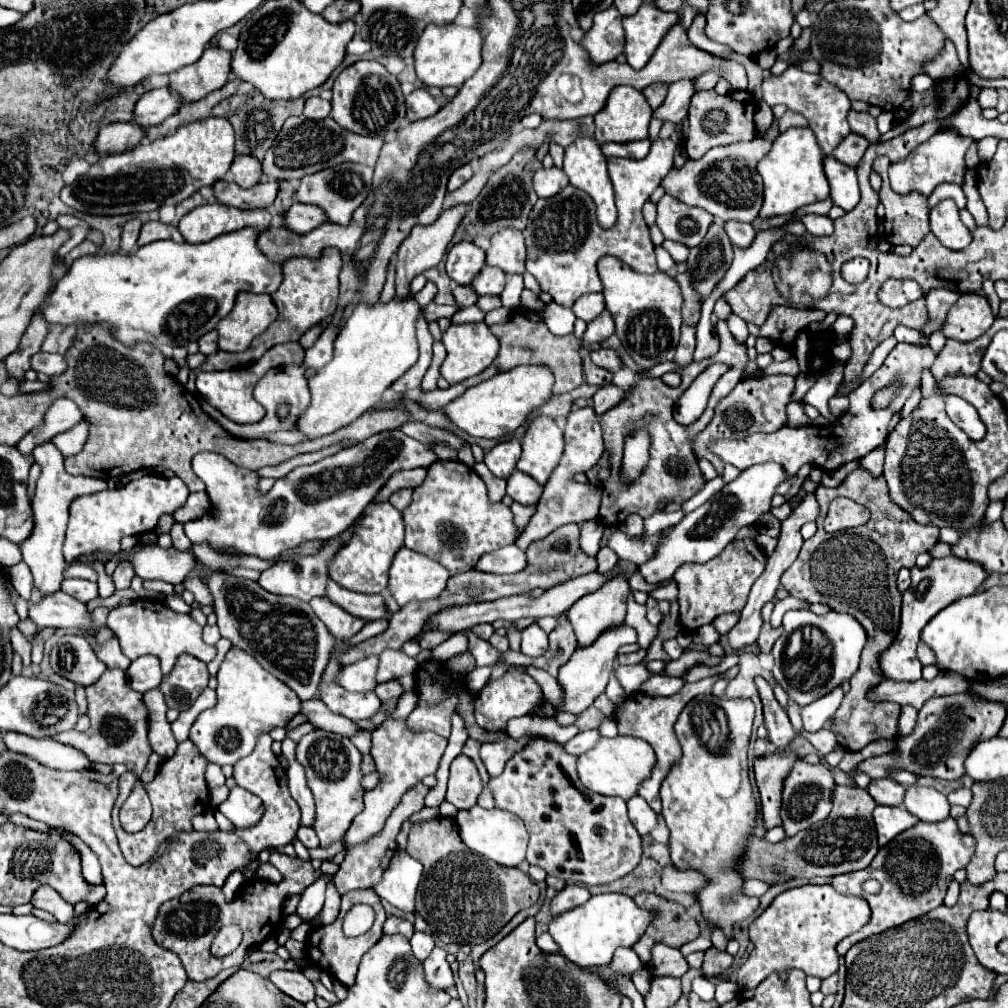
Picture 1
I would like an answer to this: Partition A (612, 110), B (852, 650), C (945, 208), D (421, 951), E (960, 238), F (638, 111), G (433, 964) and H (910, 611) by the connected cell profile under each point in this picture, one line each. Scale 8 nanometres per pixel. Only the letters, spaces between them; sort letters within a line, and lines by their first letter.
A F
B
C E
D
G
H

